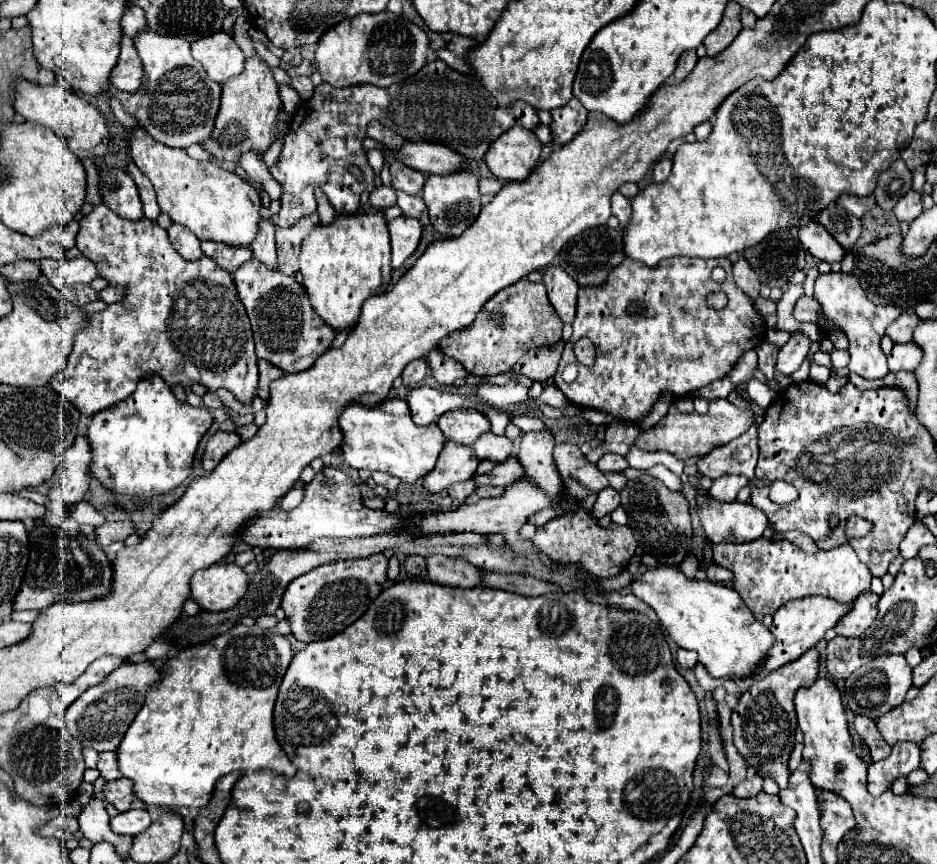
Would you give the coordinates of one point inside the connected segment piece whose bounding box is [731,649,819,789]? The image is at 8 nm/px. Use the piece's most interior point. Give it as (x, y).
(764, 723)

